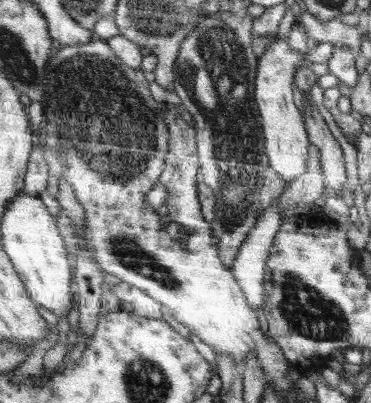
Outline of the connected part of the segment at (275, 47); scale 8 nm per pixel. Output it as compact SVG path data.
M276 36L258 59L256 77L256 102L260 109L265 135L265 150L271 167L284 182L289 184L300 178L308 170L310 143L302 123L302 115L292 99L292 77L305 57L290 47L288 38Z

